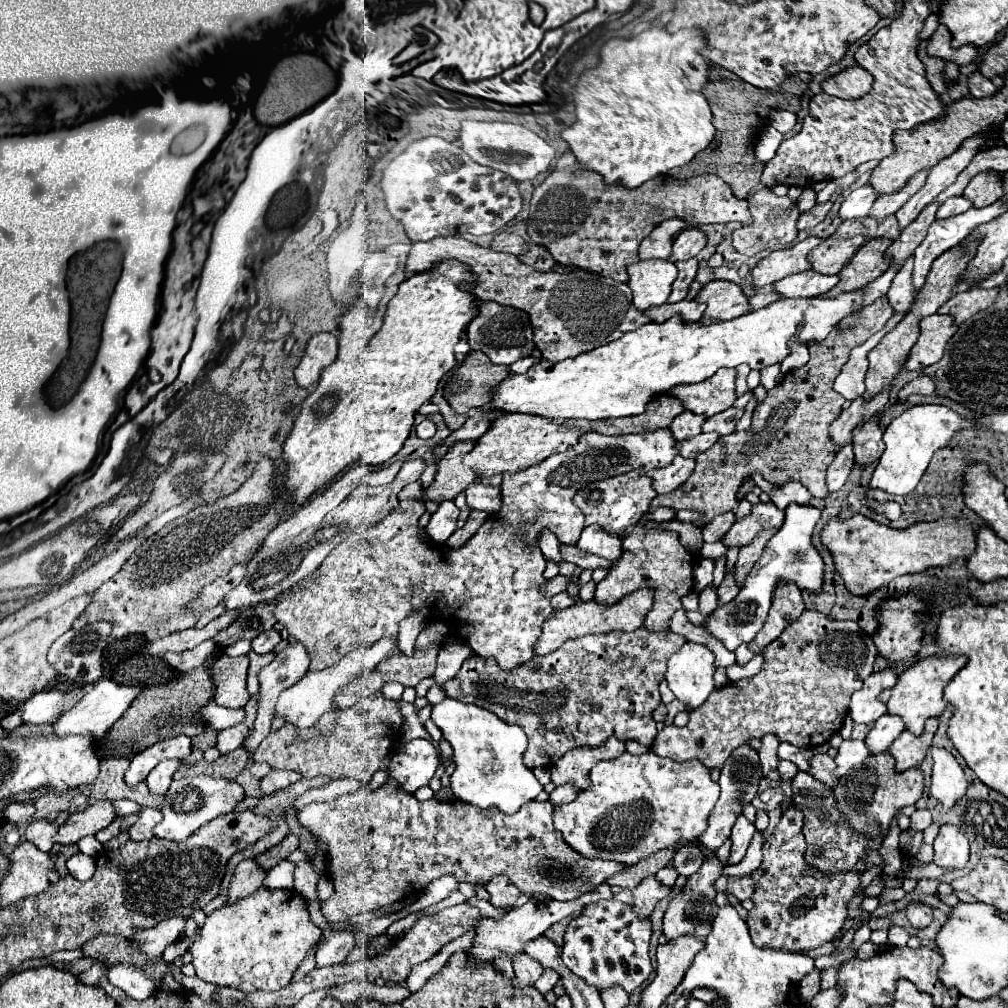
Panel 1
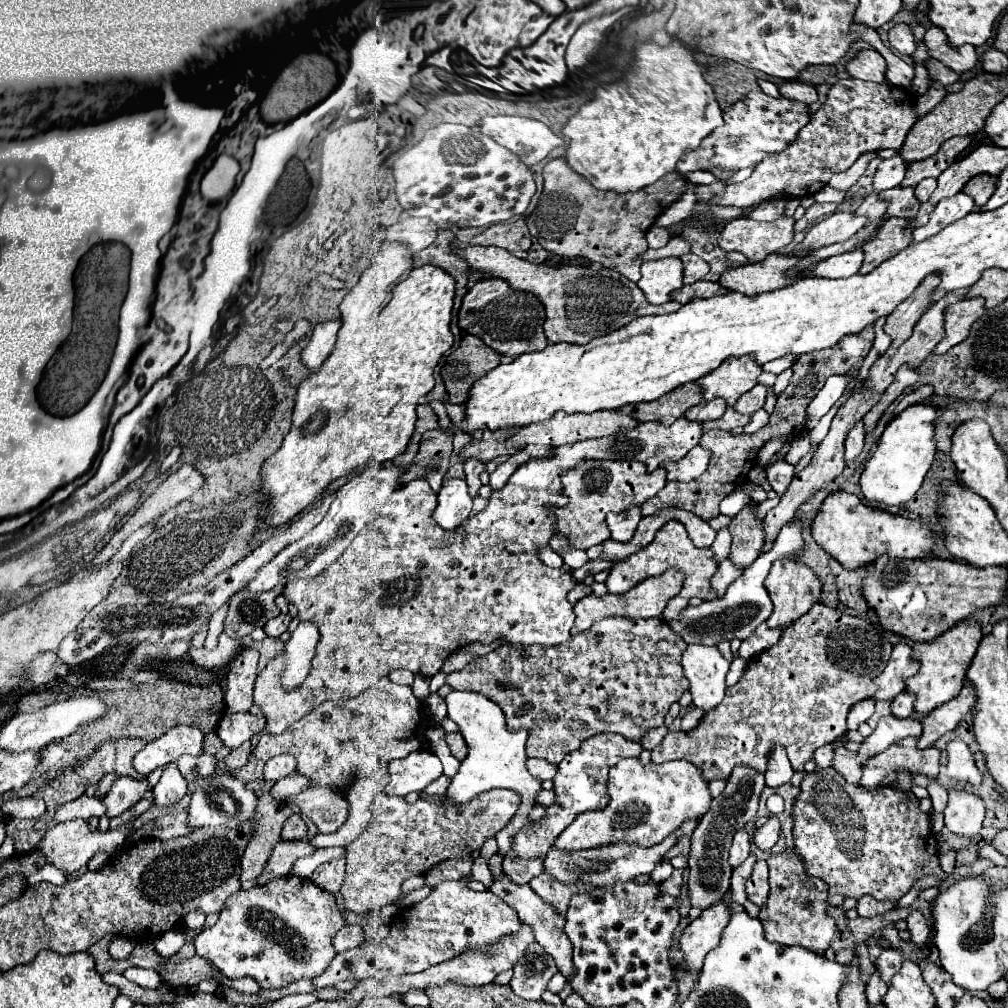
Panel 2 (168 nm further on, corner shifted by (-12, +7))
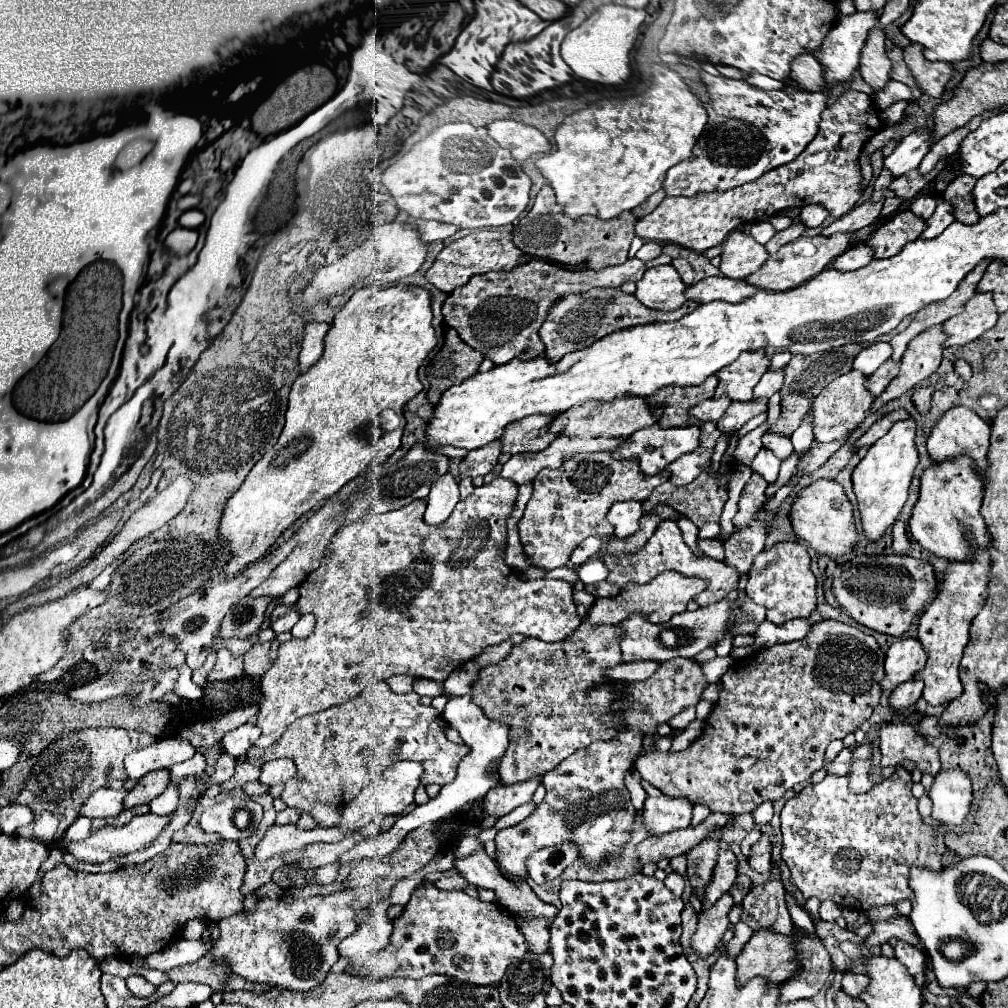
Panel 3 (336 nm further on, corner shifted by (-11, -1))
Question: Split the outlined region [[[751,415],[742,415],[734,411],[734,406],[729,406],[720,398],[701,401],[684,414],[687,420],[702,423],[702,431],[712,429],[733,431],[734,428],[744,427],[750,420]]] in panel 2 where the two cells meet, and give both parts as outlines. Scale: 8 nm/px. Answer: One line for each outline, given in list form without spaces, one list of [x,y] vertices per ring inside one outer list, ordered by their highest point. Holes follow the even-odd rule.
[[[720,398],[701,401],[701,403],[696,404],[696,406],[689,408],[689,410],[685,412],[684,418],[697,423],[717,420],[717,418],[723,416],[726,406],[728,405],[725,403],[725,400]]]
[[[728,405],[721,418],[702,423],[702,431],[719,429],[731,432],[734,428],[743,428],[751,420],[751,417],[751,415],[742,415],[740,412],[734,411],[734,406]]]

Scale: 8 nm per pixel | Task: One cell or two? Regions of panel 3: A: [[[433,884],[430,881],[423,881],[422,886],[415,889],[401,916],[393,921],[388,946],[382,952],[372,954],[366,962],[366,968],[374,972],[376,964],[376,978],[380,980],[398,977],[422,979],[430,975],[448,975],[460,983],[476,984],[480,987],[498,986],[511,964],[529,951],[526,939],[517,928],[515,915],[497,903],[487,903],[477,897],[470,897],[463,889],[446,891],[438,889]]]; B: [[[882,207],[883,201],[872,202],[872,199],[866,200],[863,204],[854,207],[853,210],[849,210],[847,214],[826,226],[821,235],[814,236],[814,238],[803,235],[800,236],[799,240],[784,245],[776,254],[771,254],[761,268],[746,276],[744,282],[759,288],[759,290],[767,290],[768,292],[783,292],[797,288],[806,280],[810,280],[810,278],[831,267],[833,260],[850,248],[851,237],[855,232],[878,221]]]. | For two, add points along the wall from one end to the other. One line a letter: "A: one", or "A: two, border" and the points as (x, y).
A: one
B: two, border (820, 235), (827, 236), (841, 233), (851, 236)

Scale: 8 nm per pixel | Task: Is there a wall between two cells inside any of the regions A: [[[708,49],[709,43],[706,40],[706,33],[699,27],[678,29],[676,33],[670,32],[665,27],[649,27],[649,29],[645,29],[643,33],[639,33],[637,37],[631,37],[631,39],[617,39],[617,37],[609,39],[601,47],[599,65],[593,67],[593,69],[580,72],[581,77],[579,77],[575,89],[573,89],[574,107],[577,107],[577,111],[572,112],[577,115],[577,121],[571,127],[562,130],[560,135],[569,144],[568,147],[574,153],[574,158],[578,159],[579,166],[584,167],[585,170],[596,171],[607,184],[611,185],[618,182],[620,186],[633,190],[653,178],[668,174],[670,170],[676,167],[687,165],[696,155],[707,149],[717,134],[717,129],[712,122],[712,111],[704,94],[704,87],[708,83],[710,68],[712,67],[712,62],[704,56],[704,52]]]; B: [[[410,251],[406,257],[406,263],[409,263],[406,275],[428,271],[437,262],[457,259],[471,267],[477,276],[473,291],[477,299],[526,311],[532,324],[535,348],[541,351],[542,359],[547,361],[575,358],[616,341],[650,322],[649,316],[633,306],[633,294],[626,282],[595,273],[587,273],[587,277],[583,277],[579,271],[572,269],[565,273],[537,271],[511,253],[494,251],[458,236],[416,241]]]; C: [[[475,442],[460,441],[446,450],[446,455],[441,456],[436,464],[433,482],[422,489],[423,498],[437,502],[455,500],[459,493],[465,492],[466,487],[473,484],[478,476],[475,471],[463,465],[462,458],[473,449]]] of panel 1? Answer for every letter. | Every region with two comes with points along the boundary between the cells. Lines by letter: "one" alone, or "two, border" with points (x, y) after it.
A: one
B: one
C: one

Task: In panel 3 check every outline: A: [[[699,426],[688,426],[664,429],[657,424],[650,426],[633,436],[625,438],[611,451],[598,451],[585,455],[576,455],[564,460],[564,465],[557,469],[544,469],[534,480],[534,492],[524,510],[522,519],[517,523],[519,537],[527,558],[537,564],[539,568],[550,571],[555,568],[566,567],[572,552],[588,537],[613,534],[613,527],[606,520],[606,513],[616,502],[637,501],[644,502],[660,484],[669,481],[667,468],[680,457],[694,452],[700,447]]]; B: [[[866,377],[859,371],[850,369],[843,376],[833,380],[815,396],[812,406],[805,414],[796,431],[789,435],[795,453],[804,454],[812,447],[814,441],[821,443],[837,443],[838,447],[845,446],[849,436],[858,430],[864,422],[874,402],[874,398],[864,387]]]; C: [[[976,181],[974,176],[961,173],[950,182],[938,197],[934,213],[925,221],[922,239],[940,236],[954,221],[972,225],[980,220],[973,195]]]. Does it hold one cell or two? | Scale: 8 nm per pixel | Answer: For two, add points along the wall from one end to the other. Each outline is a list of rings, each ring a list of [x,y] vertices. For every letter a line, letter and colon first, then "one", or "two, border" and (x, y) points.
A: two, border (611, 451), (616, 459), (635, 458), (646, 475), (664, 471)
B: two, border (812, 406), (813, 438), (815, 440)
C: two, border (941, 198), (945, 199), (954, 209), (956, 220)

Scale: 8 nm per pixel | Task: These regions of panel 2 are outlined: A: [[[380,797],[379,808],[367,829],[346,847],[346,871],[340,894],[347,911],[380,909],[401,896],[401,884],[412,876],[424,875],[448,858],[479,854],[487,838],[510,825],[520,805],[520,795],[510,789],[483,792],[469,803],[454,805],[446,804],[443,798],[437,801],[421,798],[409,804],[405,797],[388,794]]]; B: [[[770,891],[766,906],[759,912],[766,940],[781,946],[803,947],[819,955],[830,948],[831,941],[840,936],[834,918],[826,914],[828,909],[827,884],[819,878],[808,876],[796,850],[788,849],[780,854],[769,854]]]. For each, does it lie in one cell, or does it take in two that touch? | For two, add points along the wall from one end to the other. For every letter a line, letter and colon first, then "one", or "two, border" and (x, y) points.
A: one
B: one

